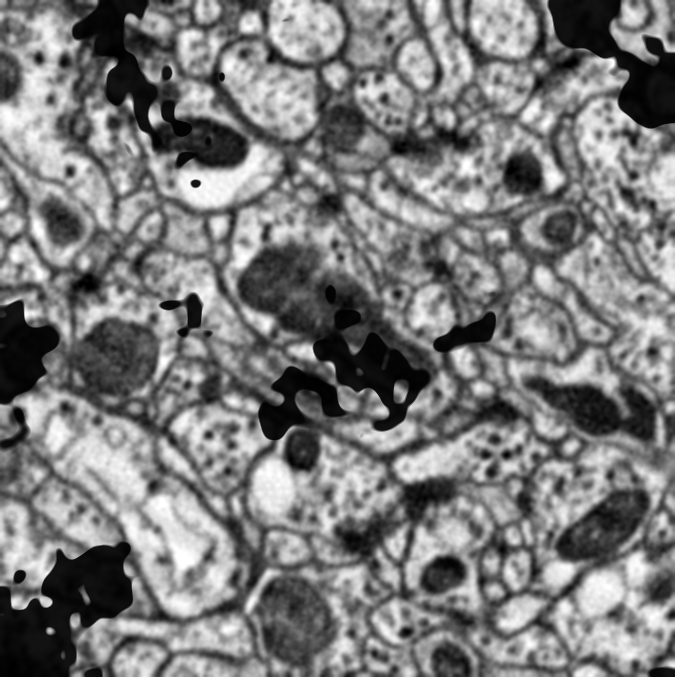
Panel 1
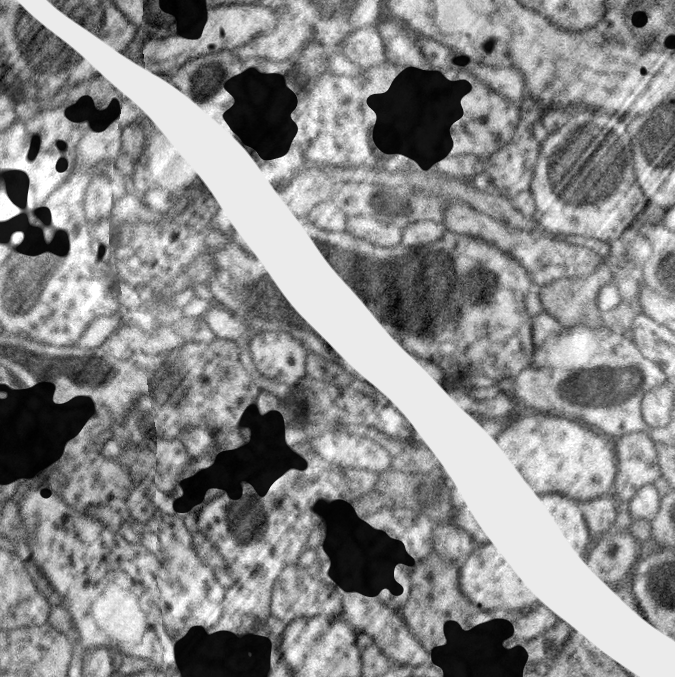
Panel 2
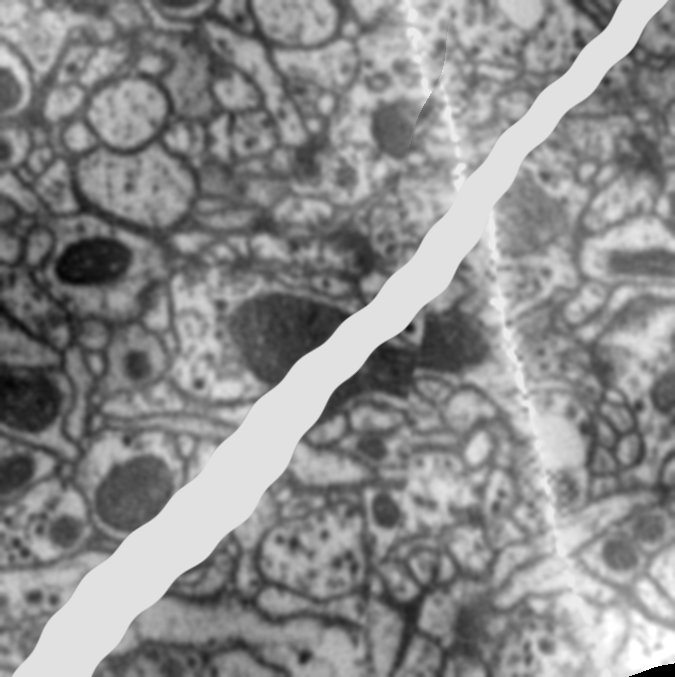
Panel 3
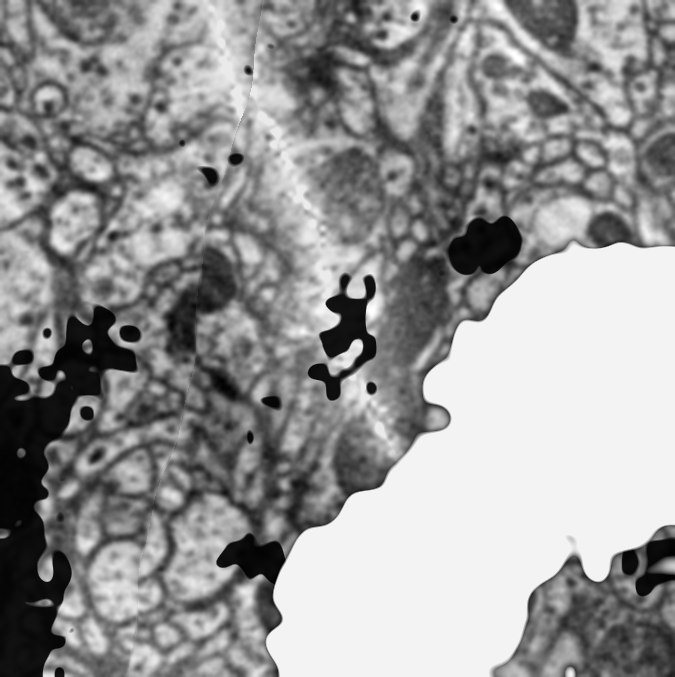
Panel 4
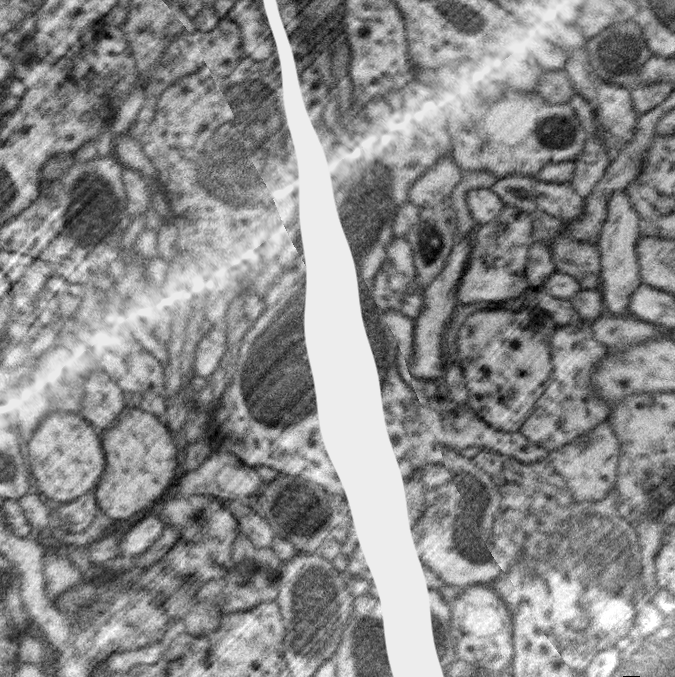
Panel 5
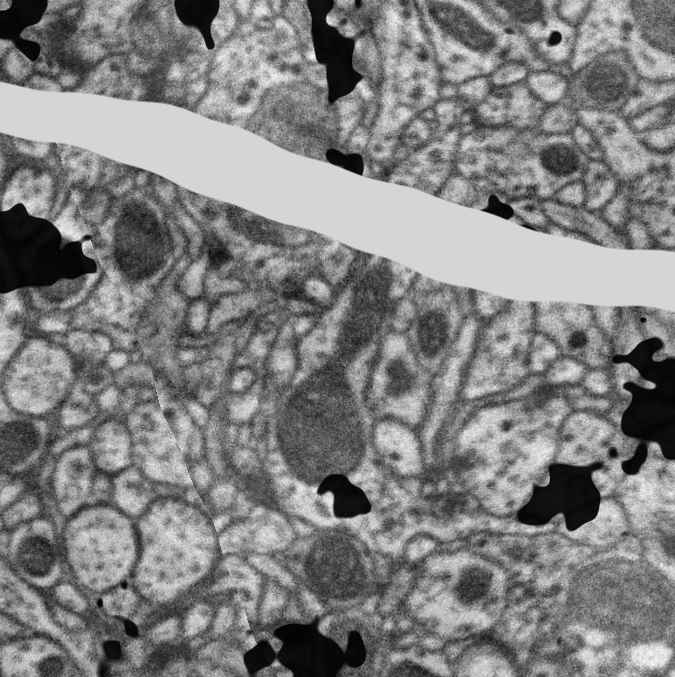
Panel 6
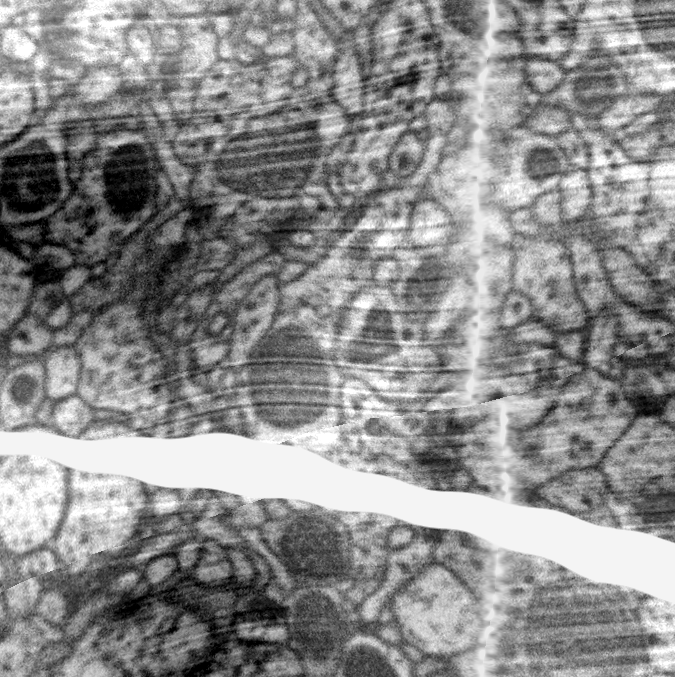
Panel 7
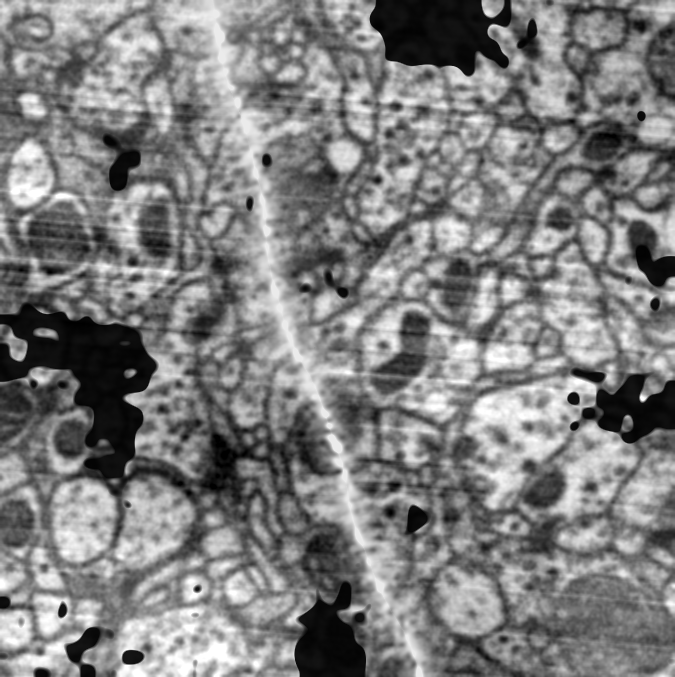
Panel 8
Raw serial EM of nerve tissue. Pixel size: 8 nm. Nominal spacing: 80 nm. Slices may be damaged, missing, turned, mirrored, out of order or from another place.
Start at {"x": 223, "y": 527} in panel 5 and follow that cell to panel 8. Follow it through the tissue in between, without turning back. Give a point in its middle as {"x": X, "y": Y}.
{"x": 240, "y": 589}

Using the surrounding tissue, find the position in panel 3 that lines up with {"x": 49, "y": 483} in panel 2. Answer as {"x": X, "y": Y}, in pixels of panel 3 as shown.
{"x": 639, "y": 129}

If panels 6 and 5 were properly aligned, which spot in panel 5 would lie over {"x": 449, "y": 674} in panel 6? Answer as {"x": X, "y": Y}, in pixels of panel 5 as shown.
{"x": 450, "y": 618}

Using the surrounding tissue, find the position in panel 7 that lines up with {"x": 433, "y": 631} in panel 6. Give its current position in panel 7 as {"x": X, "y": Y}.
{"x": 401, "y": 633}

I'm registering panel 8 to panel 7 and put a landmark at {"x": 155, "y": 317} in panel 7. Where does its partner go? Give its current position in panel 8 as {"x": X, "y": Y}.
{"x": 192, "y": 374}

